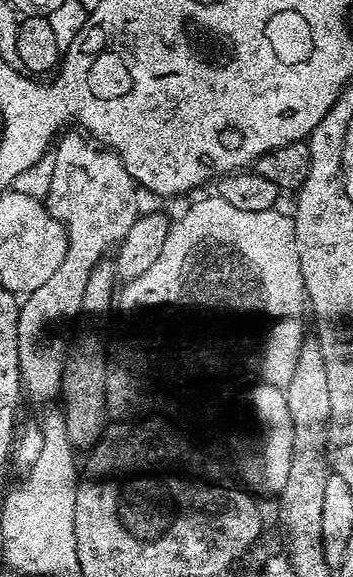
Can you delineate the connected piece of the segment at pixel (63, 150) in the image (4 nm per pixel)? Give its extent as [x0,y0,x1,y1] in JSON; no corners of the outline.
[19,131,141,400]

